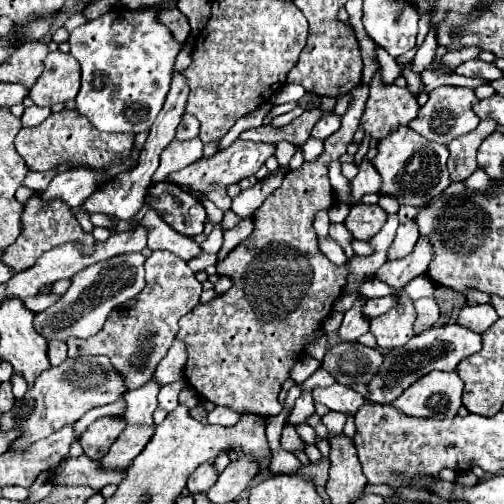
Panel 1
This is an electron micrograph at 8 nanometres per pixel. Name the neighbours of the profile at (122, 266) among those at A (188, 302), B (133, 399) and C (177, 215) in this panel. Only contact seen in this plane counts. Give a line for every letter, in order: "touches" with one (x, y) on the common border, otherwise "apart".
A: touches (114, 308)
B: apart
C: apart

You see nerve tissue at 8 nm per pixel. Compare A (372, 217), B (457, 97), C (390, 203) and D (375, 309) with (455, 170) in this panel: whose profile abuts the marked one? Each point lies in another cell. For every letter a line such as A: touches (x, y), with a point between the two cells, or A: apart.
A: apart
B: touches (465, 133)
C: apart
D: apart

